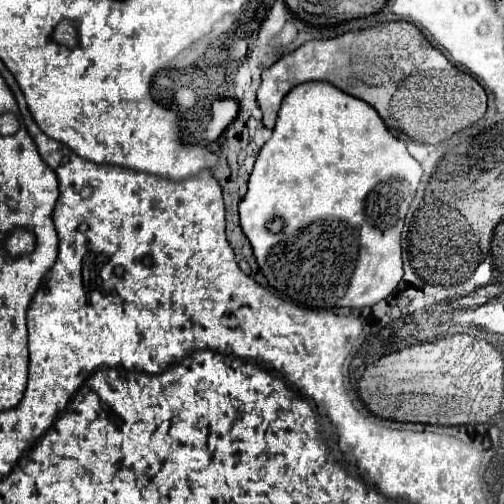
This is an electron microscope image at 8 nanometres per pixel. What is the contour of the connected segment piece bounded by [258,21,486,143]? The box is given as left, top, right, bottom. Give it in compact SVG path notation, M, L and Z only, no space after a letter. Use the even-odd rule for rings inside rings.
M406 21L378 23L334 39L308 41L264 69L258 87L258 105L268 129L274 127L286 93L306 81L328 81L344 93L370 103L390 129L406 133L420 143L440 143L474 125L486 113L482 85L458 71L442 51L424 39L418 27Z

